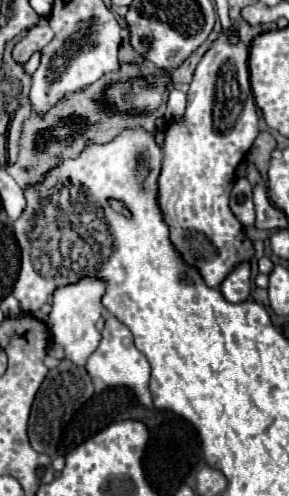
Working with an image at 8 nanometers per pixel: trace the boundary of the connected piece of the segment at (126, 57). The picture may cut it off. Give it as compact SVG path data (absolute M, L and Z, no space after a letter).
M126 34L126 36L123 38L121 47L119 49L118 57L121 62L125 63L141 64L143 61L141 55L139 53L136 53L136 51L134 51L133 47L130 45L130 39L128 34Z

